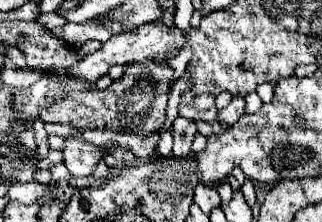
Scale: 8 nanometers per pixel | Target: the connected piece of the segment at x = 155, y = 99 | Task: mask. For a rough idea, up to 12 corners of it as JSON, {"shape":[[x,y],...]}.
{"shape":[[145,59],[105,91],[73,93],[47,123],[149,137],[173,69]]}

